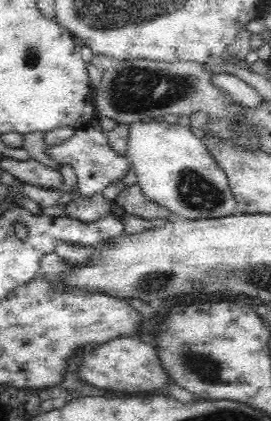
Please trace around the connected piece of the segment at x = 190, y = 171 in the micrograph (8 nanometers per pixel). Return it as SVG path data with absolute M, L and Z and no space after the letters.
M155 119L152 122L132 122L128 125L128 132L126 155L133 162L137 182L147 199L167 208L172 213L172 217L192 221L225 217L234 210L236 201L228 188L228 180L226 180L224 171L218 167L203 140L192 127L180 125L175 120Z

